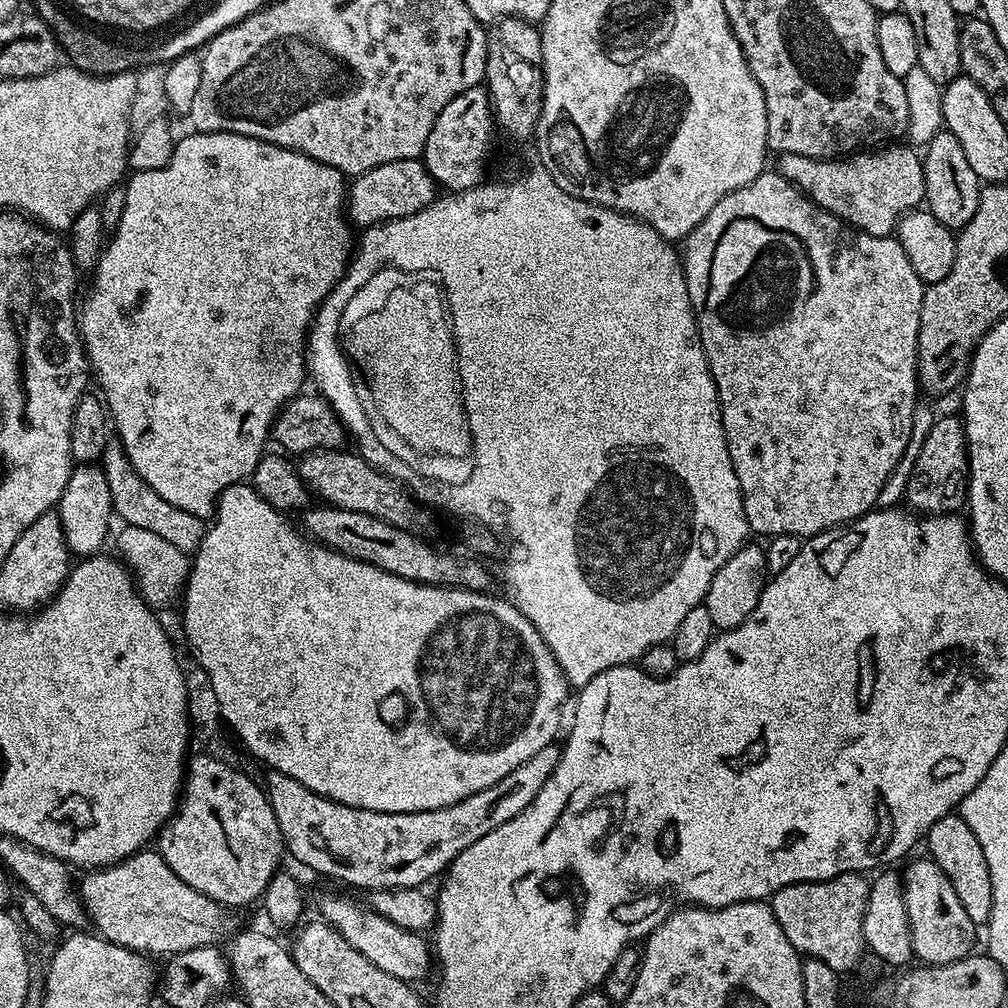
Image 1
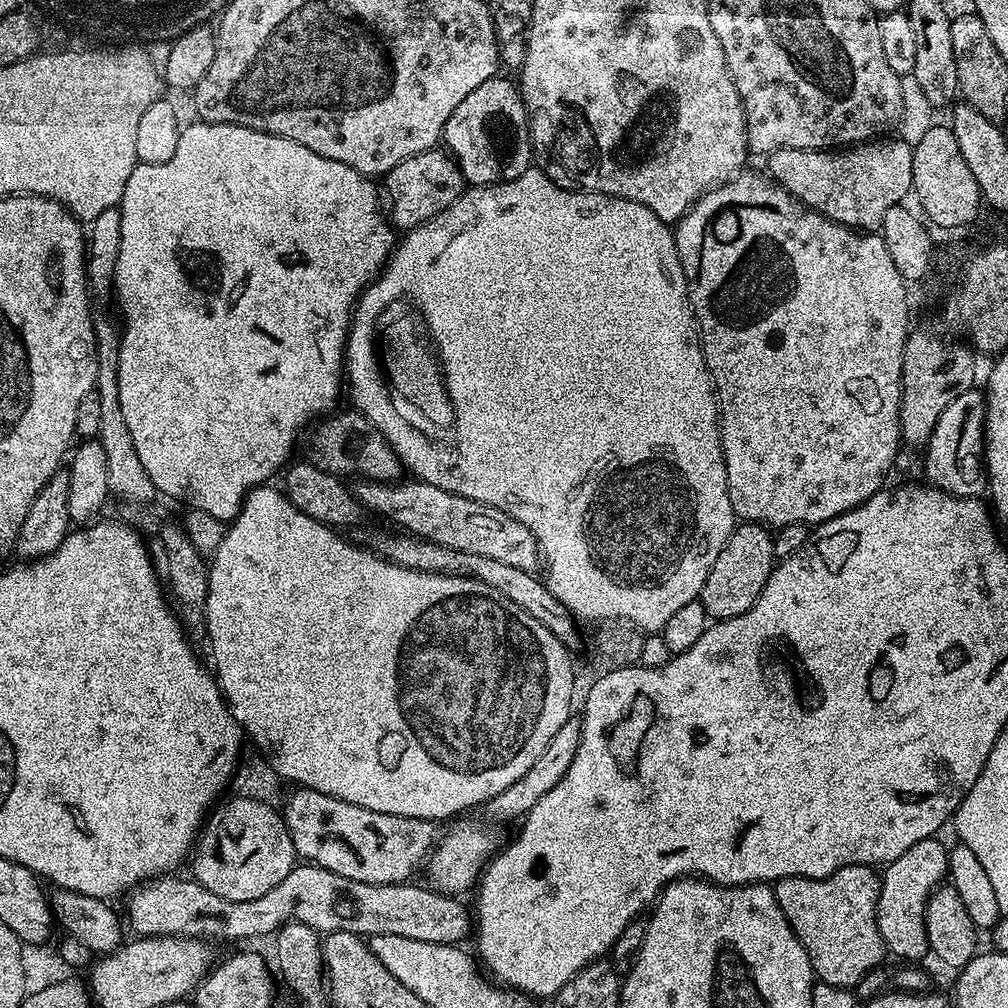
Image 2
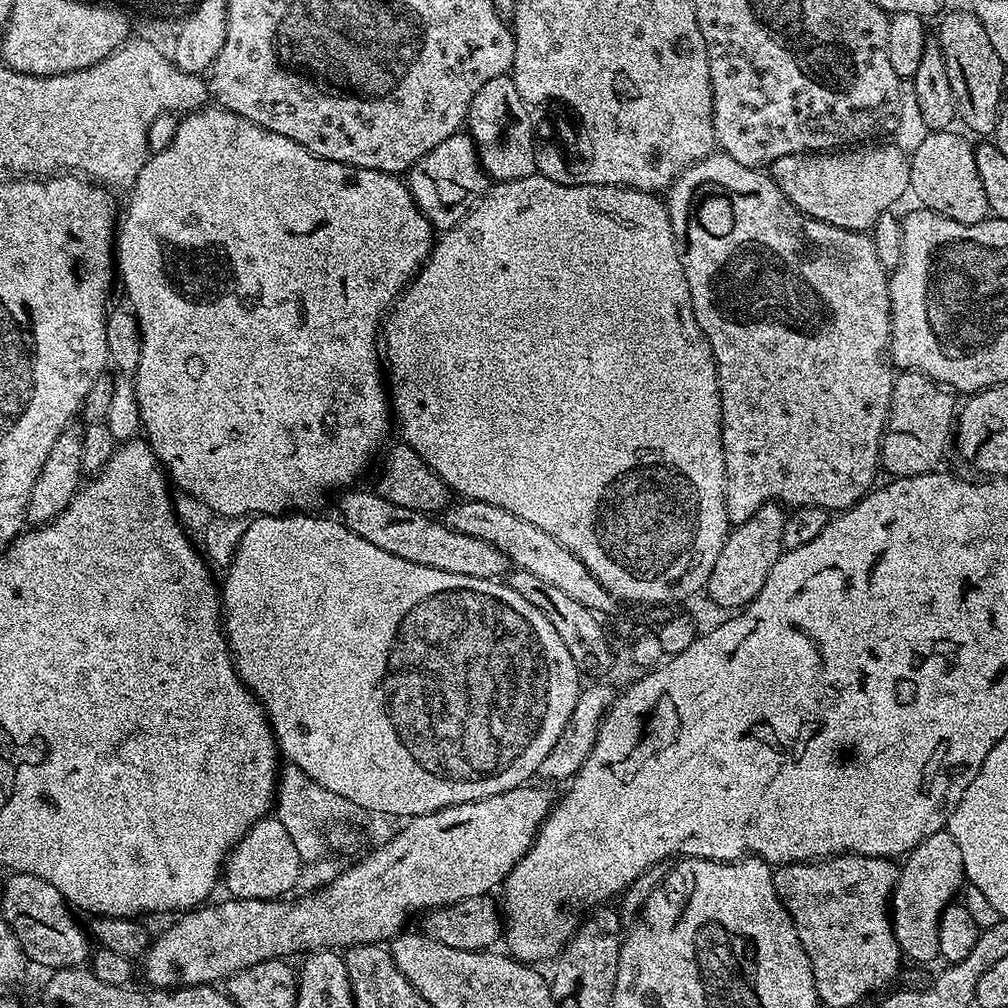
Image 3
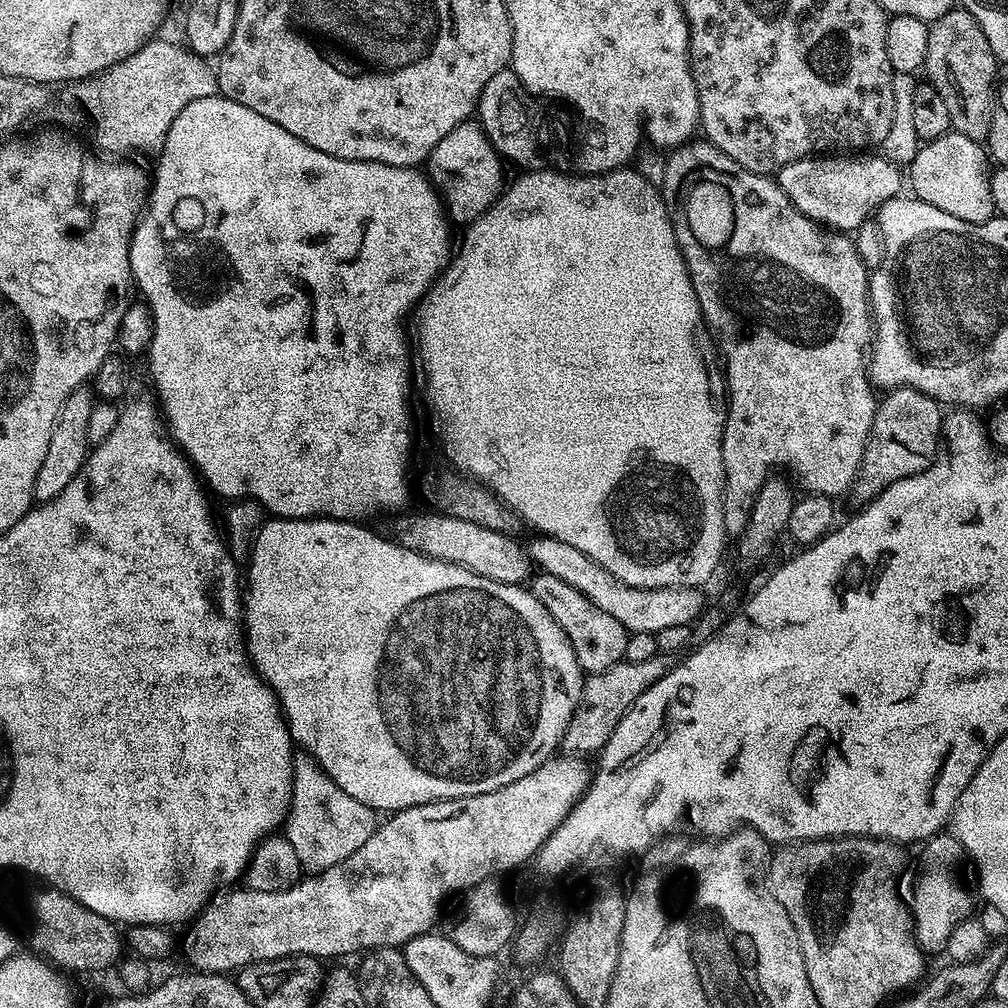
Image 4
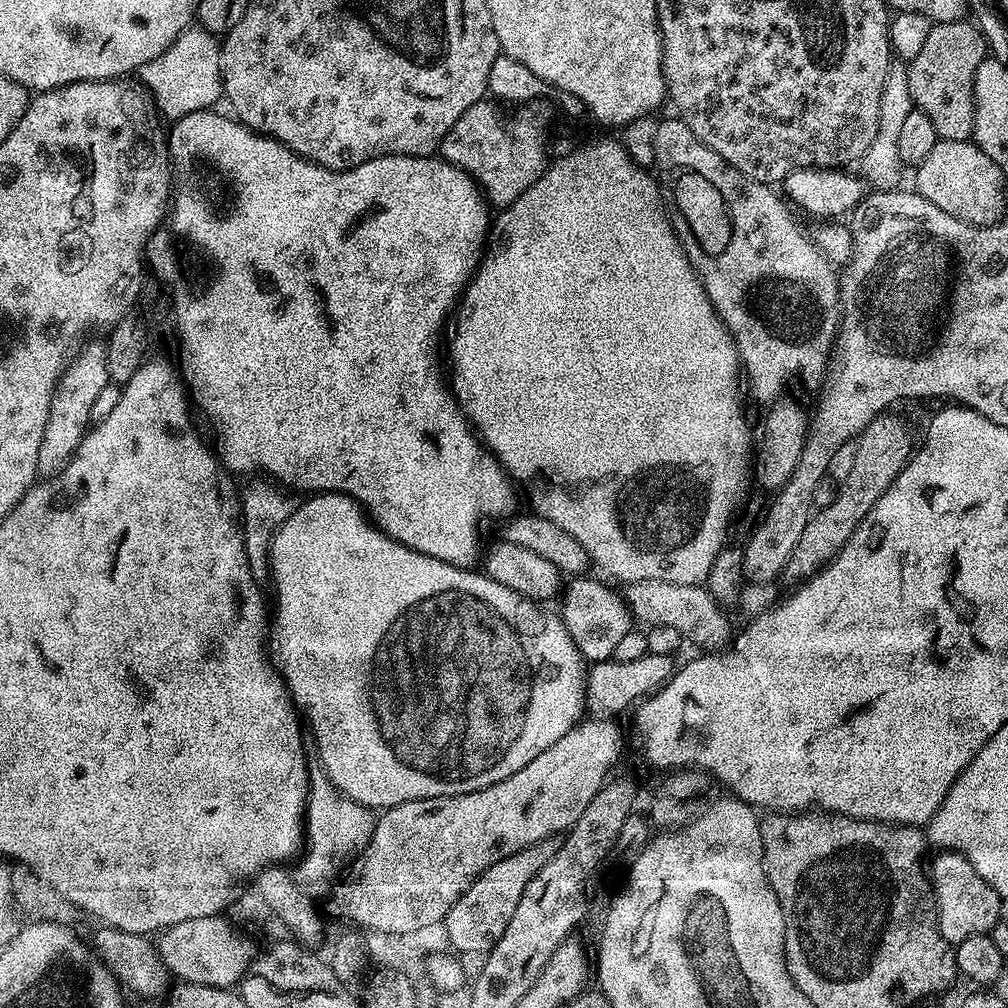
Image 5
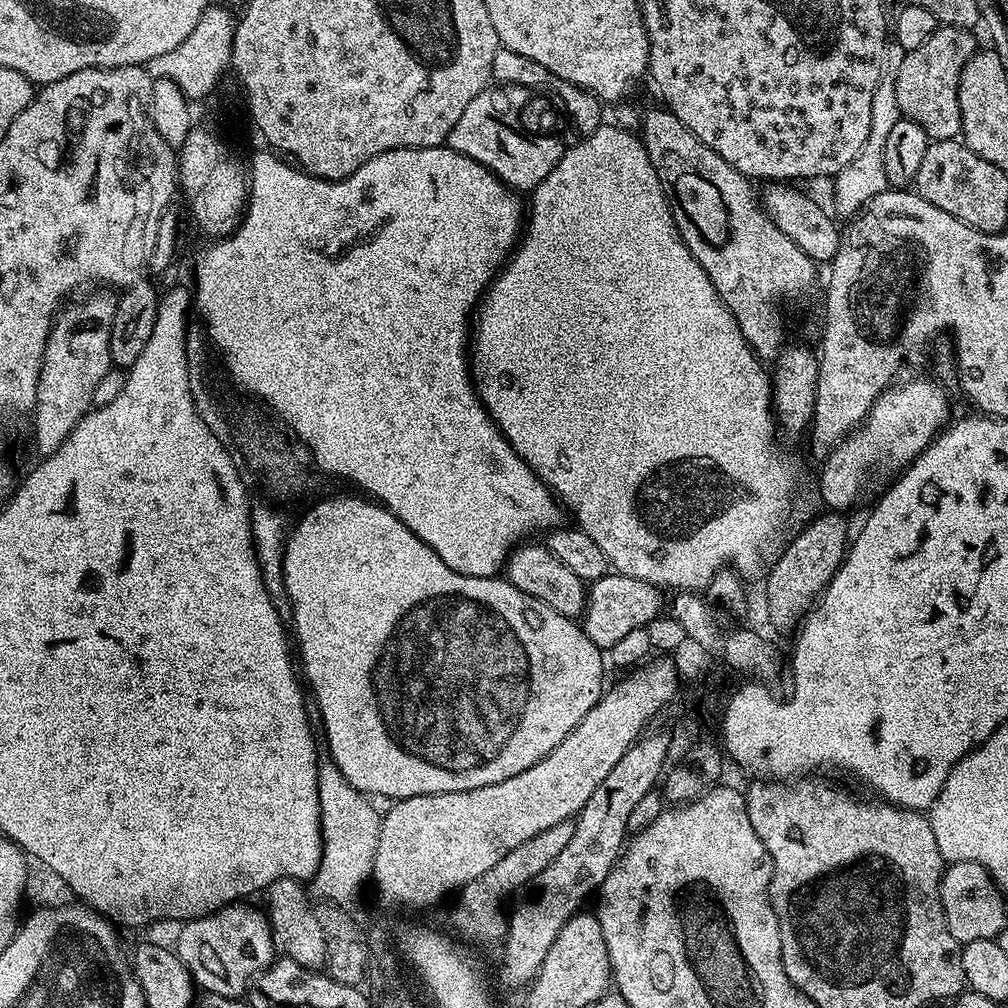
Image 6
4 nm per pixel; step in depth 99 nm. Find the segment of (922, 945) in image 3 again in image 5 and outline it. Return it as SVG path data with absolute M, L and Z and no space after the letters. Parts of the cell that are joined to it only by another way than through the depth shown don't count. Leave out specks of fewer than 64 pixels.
M944 850L940 857L930 864L930 879L932 881L932 894L936 898L936 921L940 927L942 938L953 946L962 943L971 936L983 936L991 933L992 928L1001 923L1000 904L1002 898L974 870L961 852Z

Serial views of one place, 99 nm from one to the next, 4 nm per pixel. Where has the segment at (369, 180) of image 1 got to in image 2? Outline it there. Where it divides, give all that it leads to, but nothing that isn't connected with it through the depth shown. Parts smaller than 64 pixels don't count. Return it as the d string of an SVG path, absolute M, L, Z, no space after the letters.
M439 147L426 150L422 154L414 154L398 162L398 166L394 166L383 177L382 184L386 189L387 199L388 196L392 199L391 223L400 230L415 228L417 224L423 224L424 221L434 218L466 190L465 178L456 161L447 151Z

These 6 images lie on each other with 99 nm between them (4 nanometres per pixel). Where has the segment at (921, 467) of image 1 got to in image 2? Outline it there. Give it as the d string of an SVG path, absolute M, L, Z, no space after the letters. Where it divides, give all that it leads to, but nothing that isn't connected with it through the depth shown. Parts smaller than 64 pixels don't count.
M979 387L960 392L942 410L938 422L930 434L927 444L923 445L924 476L933 488L951 492L954 496L976 498L988 487L986 464L982 459L986 439L986 396Z

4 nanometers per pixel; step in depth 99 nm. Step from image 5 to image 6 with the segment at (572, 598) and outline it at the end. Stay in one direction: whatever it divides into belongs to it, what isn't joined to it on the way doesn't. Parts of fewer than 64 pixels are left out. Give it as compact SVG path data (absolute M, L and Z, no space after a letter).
M609 574L591 581L586 588L586 599L582 613L584 632L601 650L614 646L630 630L647 628L648 623L661 615L664 604L661 589L657 585L639 580L633 576Z

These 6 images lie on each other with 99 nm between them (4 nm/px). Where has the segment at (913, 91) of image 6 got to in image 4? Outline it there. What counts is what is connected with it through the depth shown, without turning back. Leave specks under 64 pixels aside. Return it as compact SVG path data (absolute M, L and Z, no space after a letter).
M954 6L942 18L931 21L928 33L930 46L926 46L926 62L923 71L928 72L927 83L938 90L938 98L942 98L942 106L946 106L946 114L950 114L950 122L955 131L966 134L966 138L987 141L988 131L992 125L992 102L994 99L994 85L998 75L998 61L989 33L979 24L981 21L967 7Z

